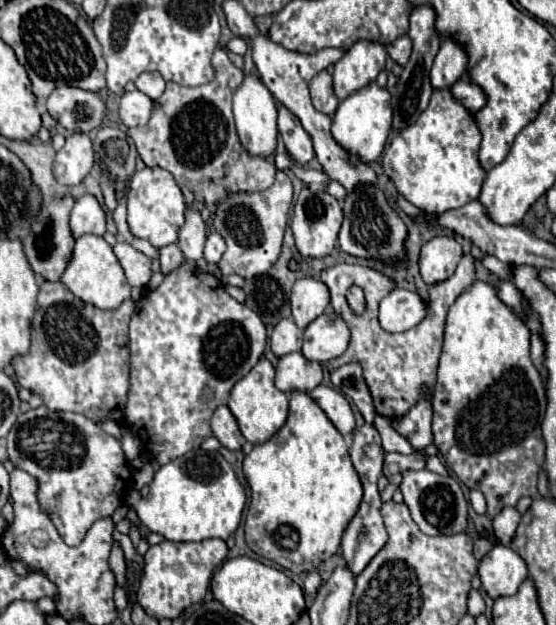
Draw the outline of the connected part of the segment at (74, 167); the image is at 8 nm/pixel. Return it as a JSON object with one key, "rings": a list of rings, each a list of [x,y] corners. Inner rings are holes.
{"rings":[[[85,133],[67,137],[53,163],[53,175],[63,185],[79,185],[93,167],[93,145]]]}

